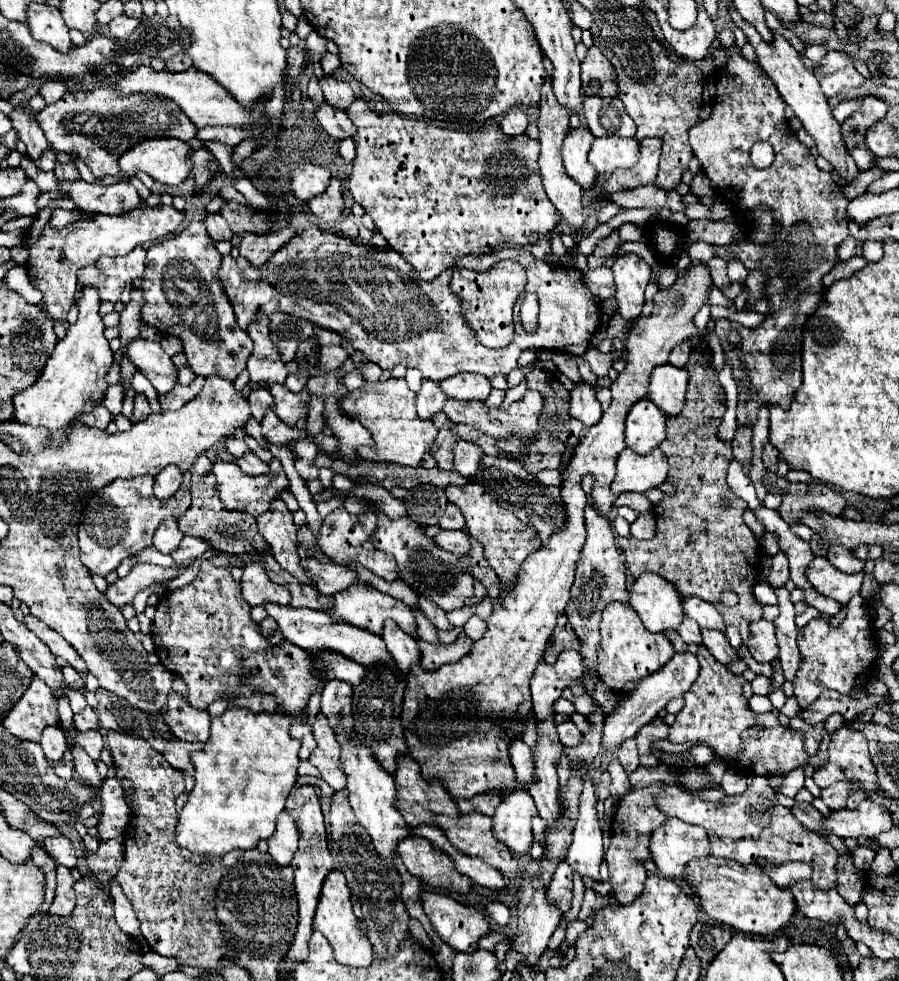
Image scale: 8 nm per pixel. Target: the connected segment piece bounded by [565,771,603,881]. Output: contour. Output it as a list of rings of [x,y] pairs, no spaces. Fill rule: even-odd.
[[[589,773],[583,775],[583,793],[581,793],[581,805],[579,805],[579,817],[573,831],[573,843],[567,853],[567,863],[575,873],[581,877],[589,877],[593,881],[601,881],[599,877],[599,865],[603,861],[603,835],[599,829],[599,819],[595,811],[597,795],[593,789],[593,781]]]

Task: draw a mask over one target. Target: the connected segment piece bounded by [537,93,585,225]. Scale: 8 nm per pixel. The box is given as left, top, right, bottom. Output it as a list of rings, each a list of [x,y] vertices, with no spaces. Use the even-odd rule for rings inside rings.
[[[541,93],[537,127],[539,127],[539,143],[541,143],[539,167],[541,167],[545,193],[563,219],[567,219],[571,225],[581,225],[583,217],[585,217],[585,213],[583,213],[585,209],[581,203],[581,187],[565,173],[563,159],[561,159],[561,145],[563,145],[563,139],[569,129],[569,113],[565,113],[565,109],[561,109],[561,105],[557,105],[557,99],[553,97],[553,93]]]

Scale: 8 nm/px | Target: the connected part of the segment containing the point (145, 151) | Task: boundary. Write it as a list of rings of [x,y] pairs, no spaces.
[[[147,139],[129,149],[129,153],[123,153],[119,167],[125,175],[143,171],[159,183],[179,185],[191,177],[191,167],[185,163],[191,151],[187,143],[177,139]]]

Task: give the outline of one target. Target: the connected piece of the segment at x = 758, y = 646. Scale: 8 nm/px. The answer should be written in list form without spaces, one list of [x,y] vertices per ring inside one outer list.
[[[759,619],[749,623],[749,651],[755,661],[771,663],[777,659],[777,639],[775,639],[775,625],[771,621]]]

